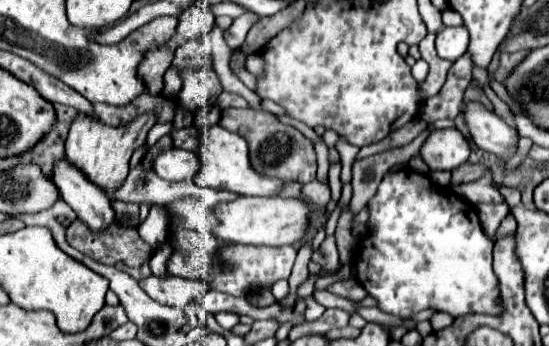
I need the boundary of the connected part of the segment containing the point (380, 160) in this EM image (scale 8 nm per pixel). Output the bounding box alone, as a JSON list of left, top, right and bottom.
[348,129,430,213]

